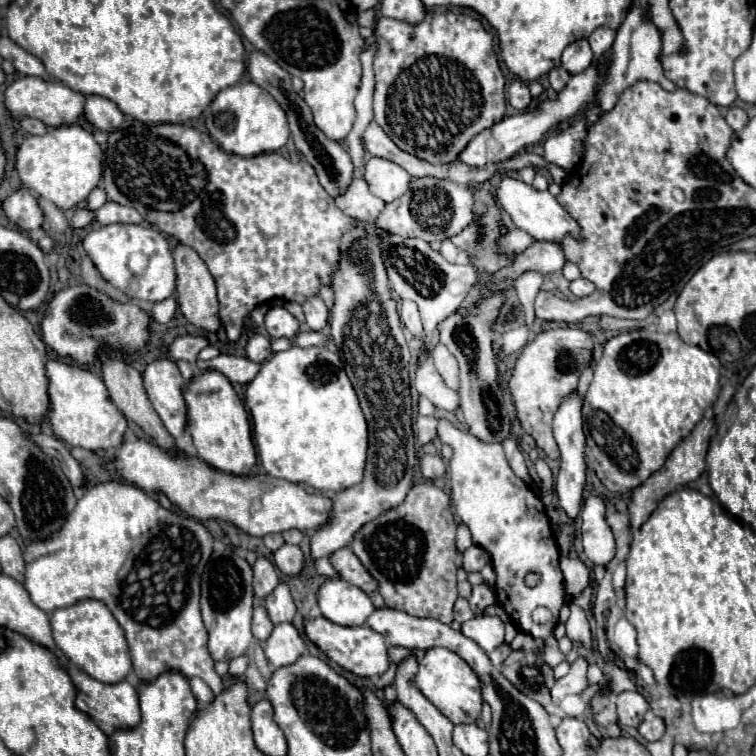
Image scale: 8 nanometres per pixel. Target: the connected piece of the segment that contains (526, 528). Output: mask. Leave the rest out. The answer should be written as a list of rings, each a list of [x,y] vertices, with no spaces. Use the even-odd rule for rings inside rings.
[[[446,418],[438,420],[438,438],[454,450],[454,456],[448,462],[452,504],[460,522],[468,526],[474,544],[492,556],[492,566],[498,574],[494,586],[498,604],[506,610],[518,630],[544,640],[540,656],[546,664],[558,666],[566,656],[558,650],[558,640],[552,632],[558,624],[558,612],[566,602],[566,592],[564,576],[558,566],[560,550],[540,496],[536,496],[534,490],[512,472],[504,458],[502,444],[482,444],[468,432],[458,430]],[[528,572],[540,576],[540,582],[534,588],[524,584]],[[538,606],[546,606],[552,612],[552,618],[546,624],[536,624],[532,620],[532,612]]]

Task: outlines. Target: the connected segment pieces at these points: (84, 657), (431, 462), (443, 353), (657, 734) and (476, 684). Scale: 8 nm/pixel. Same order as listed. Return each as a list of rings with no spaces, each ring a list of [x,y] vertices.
[[[82,600],[74,606],[54,610],[50,616],[50,624],[56,646],[74,666],[78,666],[88,676],[94,676],[96,680],[102,680],[106,684],[116,684],[118,680],[124,680],[130,674],[132,656],[124,630],[104,602]]]
[[[424,454],[420,466],[422,466],[422,476],[428,480],[436,480],[446,474],[446,462],[438,454]]]
[[[436,344],[432,350],[432,358],[434,358],[434,366],[440,372],[446,386],[452,390],[458,390],[460,384],[456,384],[456,360],[448,352],[448,348],[442,348],[442,344]]]
[[[656,716],[646,718],[646,720],[638,726],[638,732],[640,732],[640,736],[642,736],[644,740],[656,742],[656,740],[660,740],[662,734],[664,734],[664,720],[662,720],[662,718],[656,718]]]
[[[430,648],[420,660],[416,674],[418,690],[452,722],[452,724],[472,724],[482,710],[480,680],[474,670],[452,650],[448,648]]]

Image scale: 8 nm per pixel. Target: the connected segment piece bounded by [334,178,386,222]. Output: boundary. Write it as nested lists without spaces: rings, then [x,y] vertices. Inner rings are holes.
[[[354,178],[350,186],[334,198],[334,204],[352,220],[360,222],[374,222],[382,208],[386,206],[380,198],[376,198],[370,190],[368,184],[362,178]]]

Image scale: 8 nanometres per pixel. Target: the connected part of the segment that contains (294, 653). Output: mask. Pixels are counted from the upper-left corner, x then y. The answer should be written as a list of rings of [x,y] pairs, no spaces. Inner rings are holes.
[[[292,624],[274,626],[264,644],[264,654],[274,670],[294,664],[306,652],[306,642]]]

